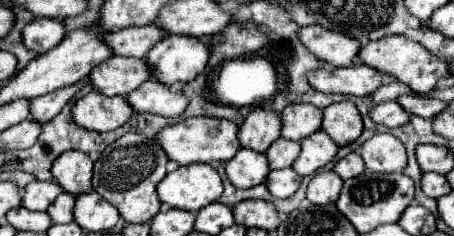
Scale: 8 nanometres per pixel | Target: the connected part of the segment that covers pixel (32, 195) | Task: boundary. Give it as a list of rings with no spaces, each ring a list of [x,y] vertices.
[[[34,181],[26,185],[22,205],[30,211],[46,211],[48,205],[62,193],[62,187],[54,181]]]

